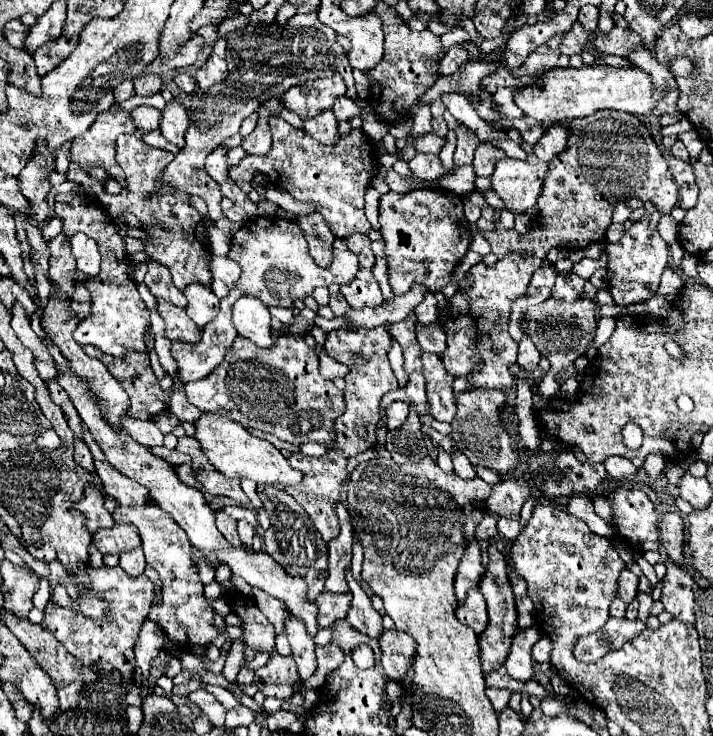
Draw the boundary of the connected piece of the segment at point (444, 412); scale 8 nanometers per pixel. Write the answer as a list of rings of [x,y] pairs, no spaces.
[[[423,353],[423,375],[427,381],[427,401],[431,405],[431,415],[437,421],[451,421],[457,407],[455,407],[455,395],[451,389],[453,377],[447,375],[441,357],[433,353]]]

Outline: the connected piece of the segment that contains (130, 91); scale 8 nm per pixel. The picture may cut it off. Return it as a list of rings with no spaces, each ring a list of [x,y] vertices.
[[[123,81],[119,87],[115,87],[113,91],[113,97],[115,101],[125,101],[125,99],[131,99],[135,95],[135,89],[133,89],[133,83],[131,81]]]

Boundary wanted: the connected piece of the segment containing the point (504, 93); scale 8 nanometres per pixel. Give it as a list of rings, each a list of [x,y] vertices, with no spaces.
[[[507,87],[507,89],[499,89],[495,95],[493,95],[493,107],[503,113],[507,119],[517,119],[517,117],[523,117],[523,111],[515,105],[513,101],[513,93],[515,93],[515,87]]]

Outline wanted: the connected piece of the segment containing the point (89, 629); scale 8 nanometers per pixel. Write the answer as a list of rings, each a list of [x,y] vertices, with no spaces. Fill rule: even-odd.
[[[103,565],[101,569],[89,569],[89,575],[91,575],[91,581],[93,581],[91,585],[93,585],[95,589],[99,589],[97,593],[99,593],[99,595],[103,595],[103,597],[105,597],[105,599],[111,603],[111,611],[109,611],[109,613],[107,613],[103,619],[97,619],[97,621],[95,621],[95,619],[89,619],[89,617],[85,617],[85,615],[79,615],[77,611],[63,609],[63,607],[55,605],[53,601],[49,601],[49,603],[47,603],[47,607],[45,607],[45,619],[43,619],[43,623],[41,623],[41,625],[43,625],[43,629],[47,629],[47,631],[49,631],[49,633],[51,633],[51,635],[57,639],[57,641],[61,641],[61,643],[65,645],[65,649],[67,649],[67,651],[69,651],[69,653],[71,653],[71,655],[77,659],[77,661],[81,661],[83,665],[85,665],[85,663],[95,663],[97,659],[109,659],[109,661],[111,661],[111,665],[113,665],[113,667],[115,667],[119,673],[123,673],[123,677],[125,677],[127,681],[131,681],[131,679],[133,679],[133,671],[135,671],[135,655],[133,655],[133,645],[135,645],[137,633],[139,633],[139,629],[141,629],[141,625],[143,625],[143,621],[145,621],[145,617],[147,617],[149,609],[151,609],[151,603],[153,603],[153,599],[155,599],[155,591],[153,591],[153,589],[155,589],[155,585],[153,585],[153,581],[151,581],[147,575],[137,575],[137,577],[127,575],[127,573],[125,573],[125,571],[123,571],[119,565],[117,565],[117,567],[107,567],[107,565]]]

